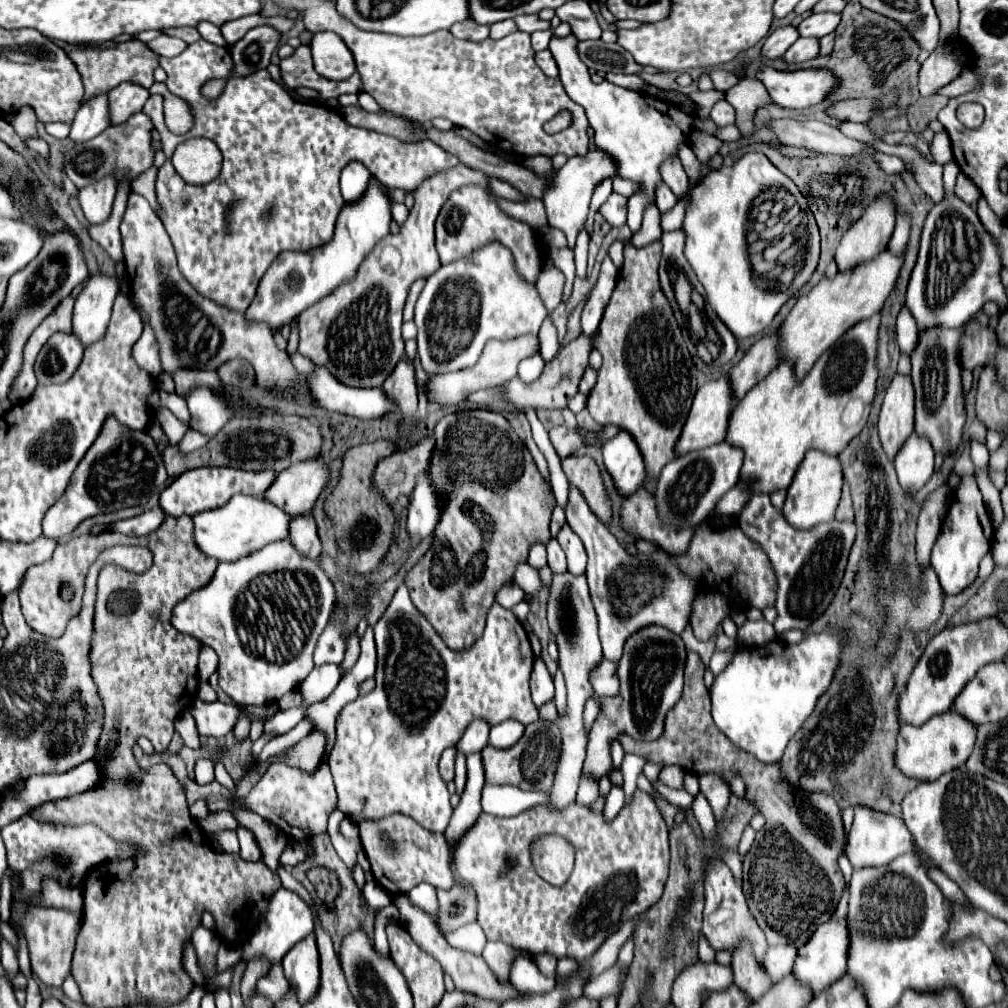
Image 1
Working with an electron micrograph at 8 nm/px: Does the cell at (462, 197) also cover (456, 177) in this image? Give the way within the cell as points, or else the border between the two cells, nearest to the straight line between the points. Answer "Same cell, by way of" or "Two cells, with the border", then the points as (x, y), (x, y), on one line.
Two cells, with the border (439, 212), (449, 199), (449, 196), (457, 188), (462, 188), (463, 186), (480, 186), (490, 194), (490, 197)

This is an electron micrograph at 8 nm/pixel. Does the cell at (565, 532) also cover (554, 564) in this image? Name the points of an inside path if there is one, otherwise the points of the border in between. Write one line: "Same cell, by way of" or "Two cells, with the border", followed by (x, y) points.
Two cells, with the border (556, 538), (559, 541), (561, 548), (563, 548), (563, 550), (565, 551), (568, 573)

